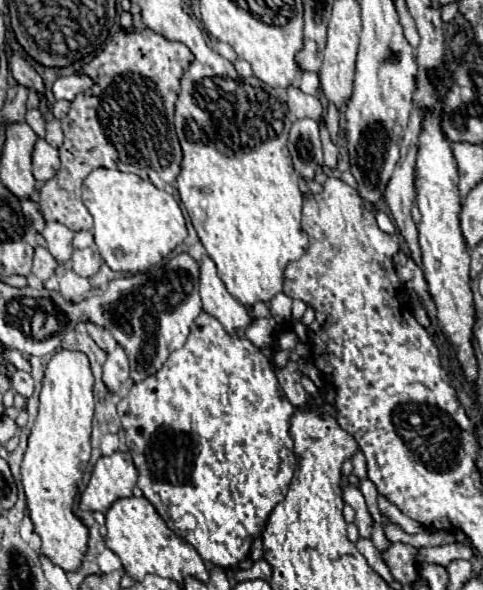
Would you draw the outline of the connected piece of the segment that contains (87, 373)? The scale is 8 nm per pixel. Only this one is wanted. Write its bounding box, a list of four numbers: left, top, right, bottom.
[21,349,93,571]

